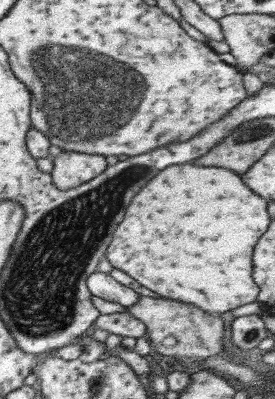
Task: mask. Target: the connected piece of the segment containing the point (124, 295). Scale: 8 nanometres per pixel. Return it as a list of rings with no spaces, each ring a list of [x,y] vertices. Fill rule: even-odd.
[[[95,271],[87,277],[85,284],[91,296],[119,303],[125,308],[133,305],[139,297],[135,291],[117,283],[107,273]]]

